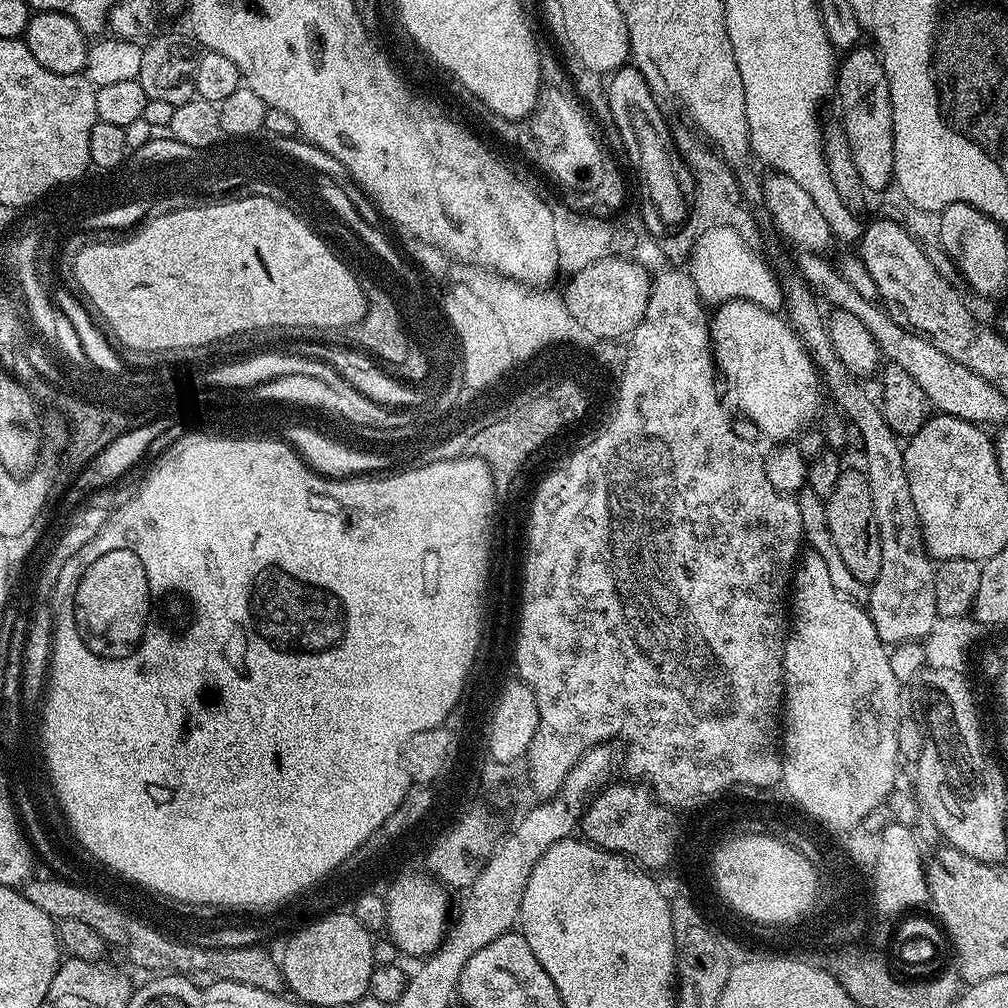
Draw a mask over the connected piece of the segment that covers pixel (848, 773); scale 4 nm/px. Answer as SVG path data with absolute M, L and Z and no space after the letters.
M811 550L805 551L797 559L794 568L795 572L790 581L790 631L784 641L784 702L782 705L782 747L788 760L788 786L804 807L815 812L821 819L828 820L829 824L841 827L853 824L859 829L865 823L863 820L879 804L881 807L887 801L888 796L898 784L896 767L902 764L902 757L898 750L898 726L902 719L902 713L900 713L902 685L898 682L898 678L894 678L894 670L890 670L889 649L880 640L868 612L859 603L848 599L834 588L821 555Z

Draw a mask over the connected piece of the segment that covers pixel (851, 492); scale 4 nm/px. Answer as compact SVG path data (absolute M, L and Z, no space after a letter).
M841 471L836 491L831 492L825 503L826 522L835 546L842 554L847 569L864 584L872 585L878 578L882 565L879 545L878 522L875 521L874 505L871 501L870 486L863 471Z

